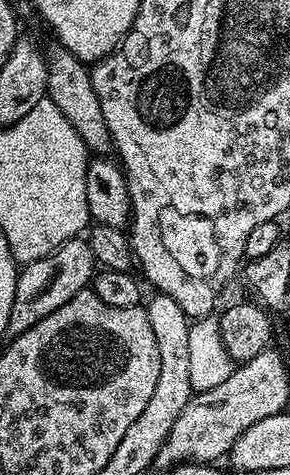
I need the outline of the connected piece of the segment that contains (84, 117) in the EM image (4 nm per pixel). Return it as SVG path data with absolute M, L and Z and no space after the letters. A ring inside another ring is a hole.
M60 43L52 44L52 51L46 52L47 57L47 93L46 98L53 101L53 105L57 105L57 109L61 109L61 113L65 113L65 117L69 120L69 125L73 125L73 129L77 129L77 133L81 137L81 141L86 145L88 152L94 153L96 156L103 157L112 150L113 144L111 134L109 133L109 125L105 125L105 117L101 114L101 105L97 101L97 93L93 89L91 81L91 73L88 64L78 59L73 53L69 53L69 49L65 49Z

